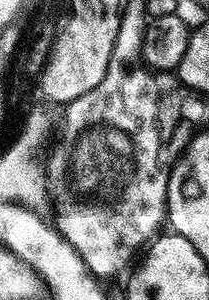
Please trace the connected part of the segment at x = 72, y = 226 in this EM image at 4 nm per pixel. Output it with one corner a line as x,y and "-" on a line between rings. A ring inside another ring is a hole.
138,54
111,57
101,82
85,92
85,96
66,103
59,139
55,147
53,142
51,159
45,162
46,169
48,166
59,174
71,174
72,188
79,194
87,194
83,202
75,202
74,192
67,186
61,187
55,194
55,226
67,244
78,252
92,275
100,280
125,269
131,250
146,247
164,229
167,216
171,137
179,122
179,98
175,95
177,78
171,72
152,72
140,62

